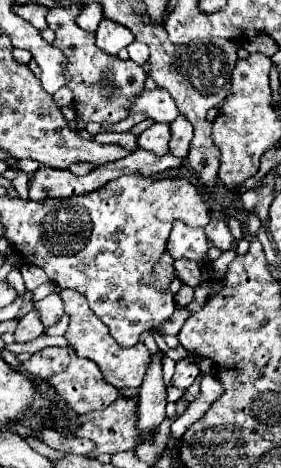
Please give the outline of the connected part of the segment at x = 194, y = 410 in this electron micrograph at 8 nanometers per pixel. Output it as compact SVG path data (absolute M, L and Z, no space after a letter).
M201 375L201 393L199 393L199 399L195 403L189 405L189 409L177 419L171 423L171 435L177 439L185 433L185 429L189 425L193 425L209 407L211 403L223 393L221 389L221 383L217 381L217 377L213 375Z

